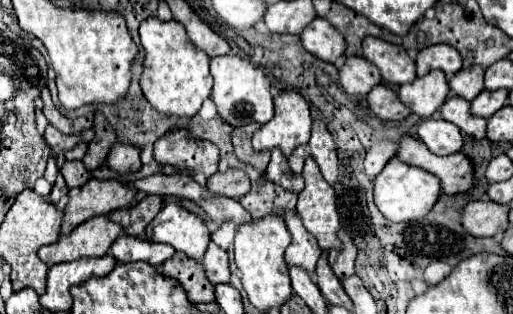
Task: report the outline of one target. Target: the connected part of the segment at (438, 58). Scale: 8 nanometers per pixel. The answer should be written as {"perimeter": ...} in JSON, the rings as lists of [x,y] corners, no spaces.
{"perimeter":[[[432,45],[418,53],[416,67],[418,67],[418,77],[426,75],[432,69],[440,69],[446,73],[446,77],[452,77],[454,73],[458,73],[462,69],[462,59],[454,47]]]}

